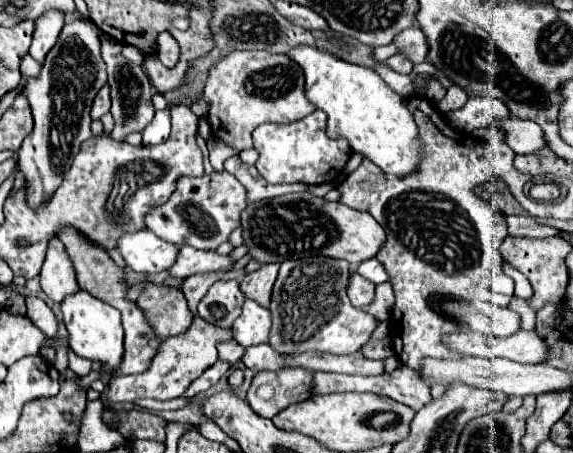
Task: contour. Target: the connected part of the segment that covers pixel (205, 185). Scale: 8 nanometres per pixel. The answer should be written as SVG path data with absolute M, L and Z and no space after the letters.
M214 171L202 177L182 177L176 191L164 205L144 215L144 225L164 241L174 245L192 245L196 249L216 249L228 241L228 235L240 225L240 213L248 205L246 187L228 171Z

